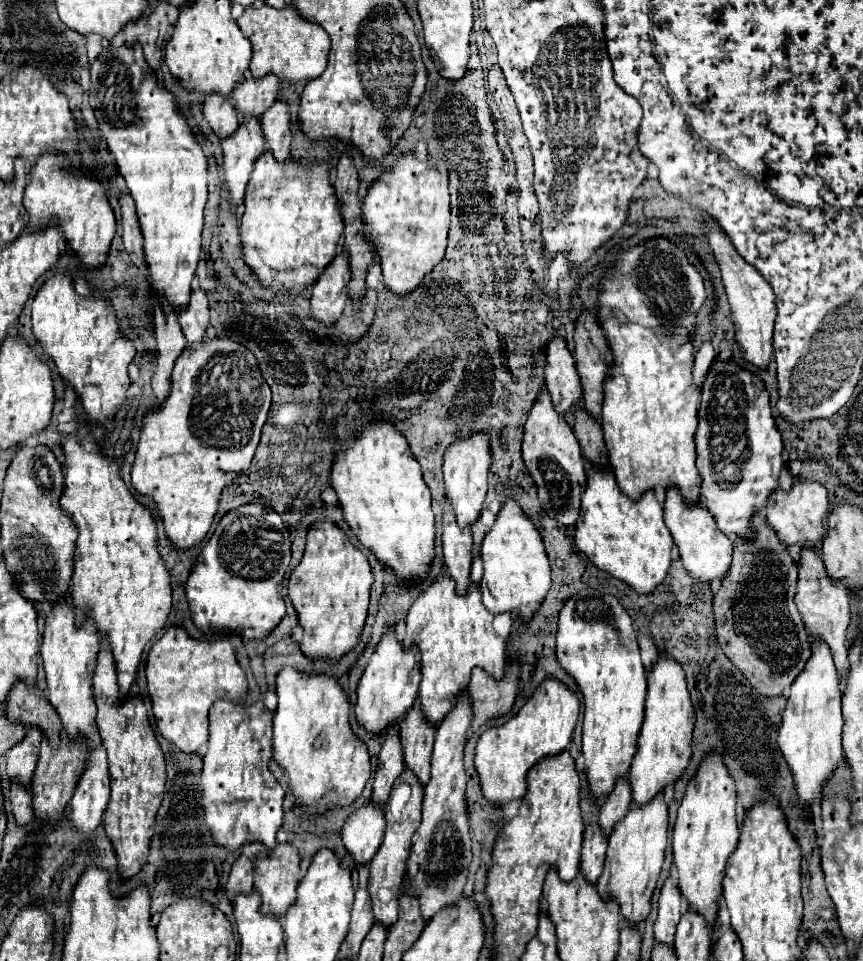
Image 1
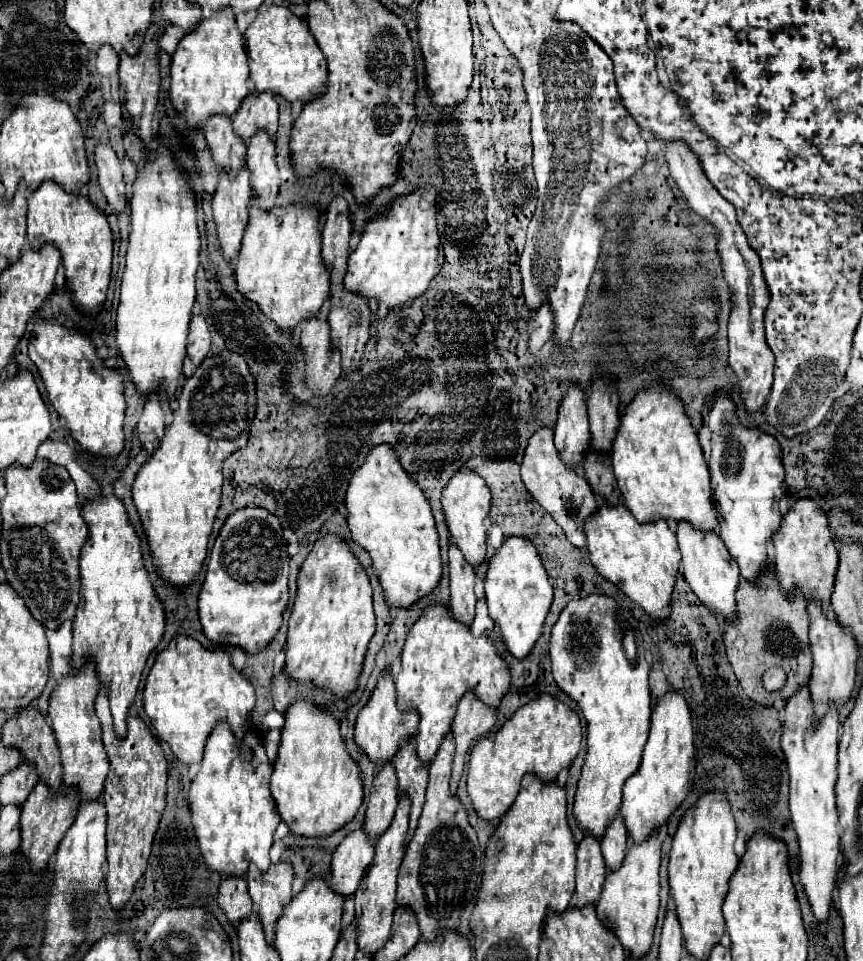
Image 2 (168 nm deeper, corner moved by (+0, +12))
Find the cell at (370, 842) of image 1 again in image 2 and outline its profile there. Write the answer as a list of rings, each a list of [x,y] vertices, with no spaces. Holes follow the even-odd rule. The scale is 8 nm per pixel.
[[[356,830],[344,838],[332,856],[332,888],[348,898],[356,892],[366,868],[374,858],[374,844],[366,832]]]

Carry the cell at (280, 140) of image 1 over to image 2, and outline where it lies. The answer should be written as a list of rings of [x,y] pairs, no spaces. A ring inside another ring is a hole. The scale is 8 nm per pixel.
[[[252,136],[248,142],[246,152],[246,168],[250,170],[250,186],[254,196],[258,198],[258,206],[262,210],[270,210],[276,204],[278,186],[280,186],[280,174],[274,162],[274,140],[268,140],[268,136]]]

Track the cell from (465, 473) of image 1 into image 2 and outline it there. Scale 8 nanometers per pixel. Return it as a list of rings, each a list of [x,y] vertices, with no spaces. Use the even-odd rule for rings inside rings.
[[[458,472],[448,482],[448,488],[442,492],[442,506],[446,514],[446,524],[450,530],[452,542],[460,548],[470,566],[480,566],[486,560],[486,530],[484,518],[490,512],[490,490],[482,476],[474,472]]]

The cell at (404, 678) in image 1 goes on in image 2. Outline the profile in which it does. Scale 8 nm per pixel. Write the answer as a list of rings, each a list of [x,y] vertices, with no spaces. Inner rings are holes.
[[[386,670],[382,674],[382,678],[378,680],[376,690],[372,692],[368,704],[360,710],[358,720],[356,720],[356,730],[354,730],[354,742],[356,746],[378,766],[382,768],[386,762],[390,762],[398,748],[408,742],[414,734],[418,732],[418,716],[414,710],[408,712],[400,712],[396,708],[396,688],[394,688],[394,678],[390,674],[390,670]]]

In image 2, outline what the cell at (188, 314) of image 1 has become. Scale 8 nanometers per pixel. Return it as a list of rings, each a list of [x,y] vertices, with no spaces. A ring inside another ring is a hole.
[[[194,314],[188,332],[188,356],[194,366],[200,366],[210,352],[210,332],[202,314]]]

